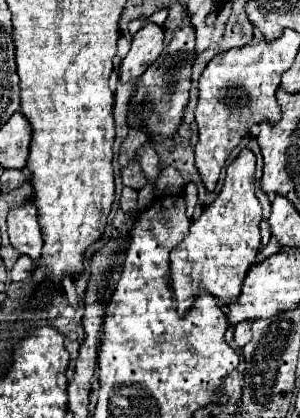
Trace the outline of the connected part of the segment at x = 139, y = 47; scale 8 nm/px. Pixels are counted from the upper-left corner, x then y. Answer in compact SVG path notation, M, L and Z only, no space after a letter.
M145 24L133 34L131 50L119 68L119 80L131 82L139 78L163 52L165 32L159 24Z

